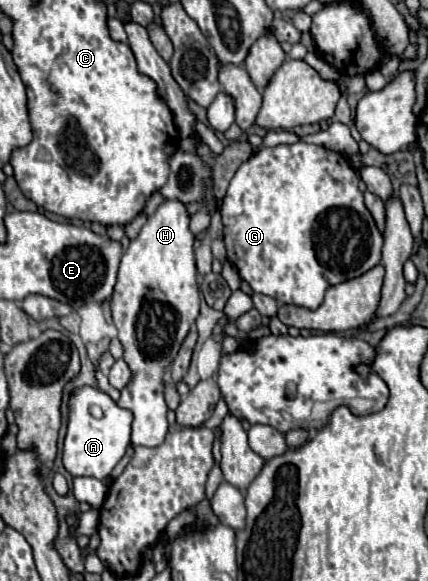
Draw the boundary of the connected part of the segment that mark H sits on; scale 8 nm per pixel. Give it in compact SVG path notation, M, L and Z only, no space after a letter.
M164 201L154 215L148 217L148 223L142 227L140 235L130 241L130 247L124 251L114 293L110 297L112 319L118 329L118 339L122 343L122 359L130 367L132 379L120 391L118 405L130 409L134 415L132 421L132 443L144 447L158 447L168 431L168 407L164 401L164 371L178 355L178 349L188 335L190 325L200 313L200 291L196 283L196 263L194 263L194 233L188 229L186 205L180 201Z

